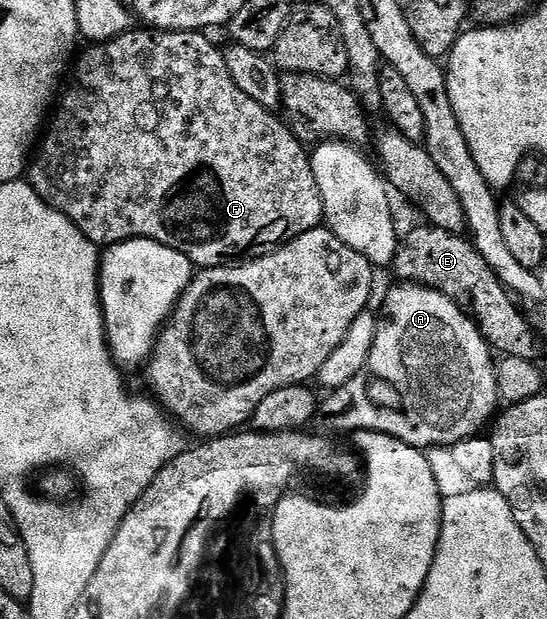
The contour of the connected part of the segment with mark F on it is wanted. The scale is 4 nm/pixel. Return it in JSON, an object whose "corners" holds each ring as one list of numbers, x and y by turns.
{"corners":[[130,30,114,40,93,44,76,57,77,80,70,82,69,89,68,84,64,89,65,97,63,92,61,105,60,100,56,105,57,113,56,108,52,113,49,133,47,128,27,168,27,183,36,190,39,198,71,218,71,222,75,222,75,226,79,226,79,230,83,230,83,234,95,245,112,246,124,240,154,240,171,250,179,250,179,254,186,256,198,269,223,268,255,260,280,248,282,244,290,244,299,238,299,234,307,234,307,230,322,227,325,211,306,145,297,139,280,115,259,106,255,98,247,98,247,94,243,94,243,90,231,82,224,51,220,47,217,49,205,32,137,31]]}

